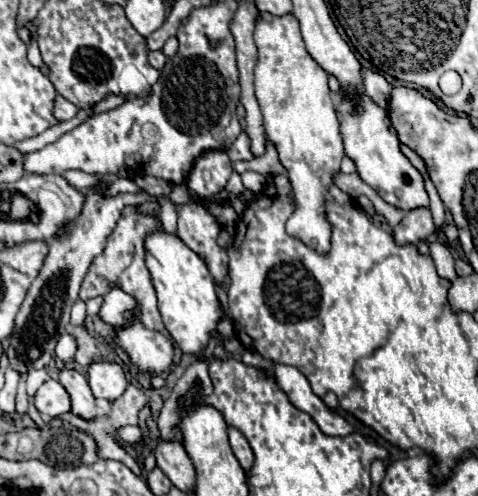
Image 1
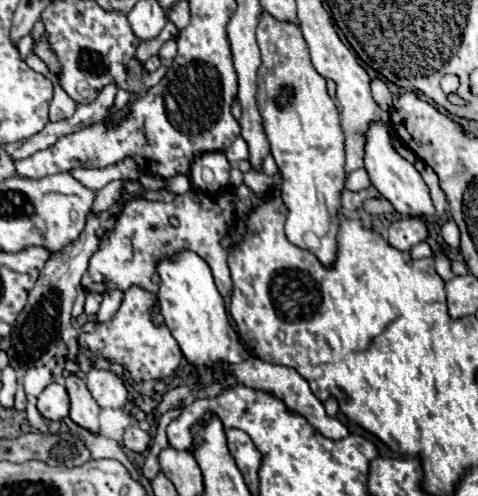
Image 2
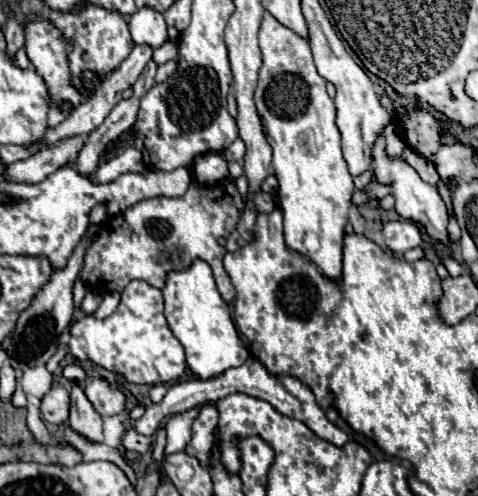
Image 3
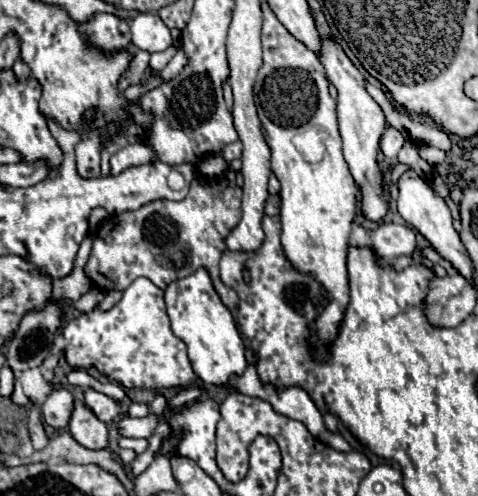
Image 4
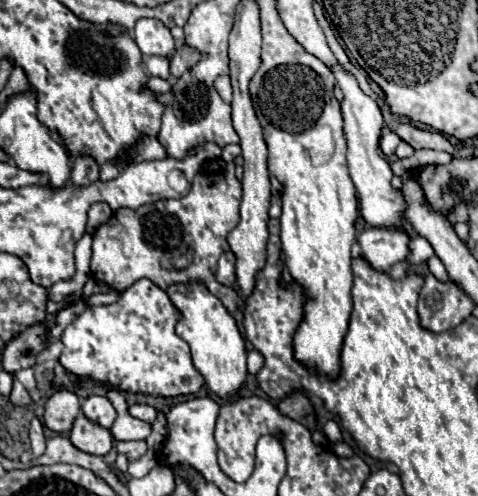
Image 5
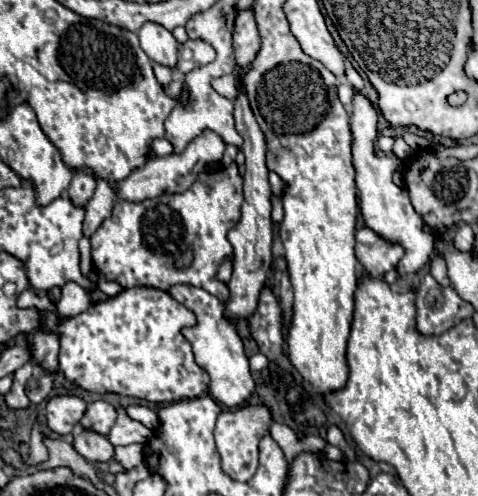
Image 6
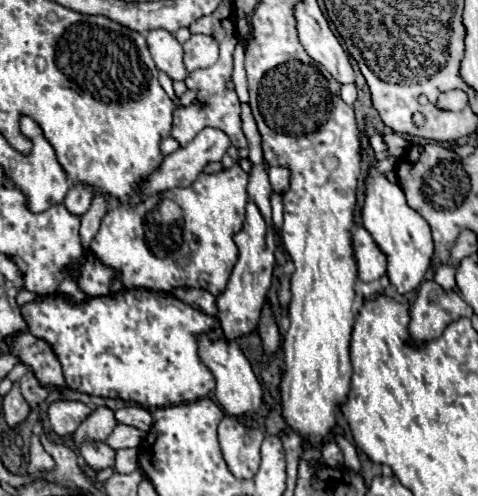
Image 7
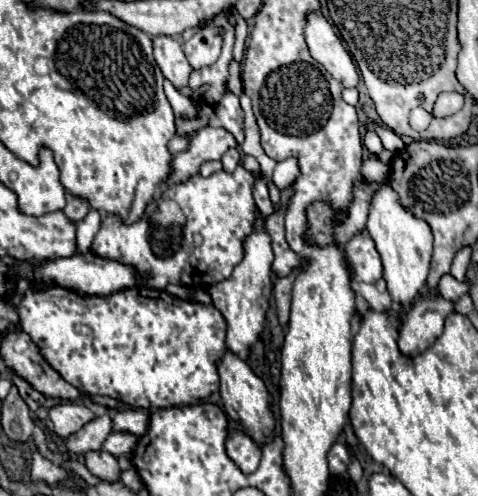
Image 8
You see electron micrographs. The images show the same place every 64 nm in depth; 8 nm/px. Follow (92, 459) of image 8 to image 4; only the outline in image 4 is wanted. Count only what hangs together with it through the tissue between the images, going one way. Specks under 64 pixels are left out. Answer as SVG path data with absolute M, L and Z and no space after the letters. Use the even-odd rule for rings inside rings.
M76 396L74 398L74 410L68 424L70 434L84 444L86 448L106 448L108 446L108 428L104 422L100 422L92 410Z

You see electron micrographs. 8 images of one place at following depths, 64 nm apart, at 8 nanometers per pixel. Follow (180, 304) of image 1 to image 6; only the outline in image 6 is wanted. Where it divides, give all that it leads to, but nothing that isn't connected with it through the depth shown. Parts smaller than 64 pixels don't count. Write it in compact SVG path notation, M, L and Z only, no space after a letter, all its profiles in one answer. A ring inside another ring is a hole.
M176 284L168 290L168 294L196 316L196 324L182 328L182 334L192 344L196 364L210 376L210 394L224 406L238 408L254 392L254 380L248 368L248 358L244 354L238 330L234 322L228 320L224 314L224 304L206 290L188 284Z

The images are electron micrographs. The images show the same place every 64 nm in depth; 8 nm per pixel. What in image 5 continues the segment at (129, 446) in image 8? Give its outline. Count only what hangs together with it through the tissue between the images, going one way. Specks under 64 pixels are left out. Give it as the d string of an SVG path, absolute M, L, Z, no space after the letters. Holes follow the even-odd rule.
M108 386L108 392L106 392L108 400L114 404L116 412L118 412L118 418L114 422L114 426L110 428L112 436L116 440L146 440L150 436L150 430L152 426L144 420L138 420L138 418L132 418L128 414L128 406L126 402L122 400L122 392L118 388L112 388Z

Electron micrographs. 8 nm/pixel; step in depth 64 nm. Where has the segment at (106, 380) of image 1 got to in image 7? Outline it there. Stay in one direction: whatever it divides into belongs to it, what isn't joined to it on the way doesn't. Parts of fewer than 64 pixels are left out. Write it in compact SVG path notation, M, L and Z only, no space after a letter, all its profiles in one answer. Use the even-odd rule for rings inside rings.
M100 406L92 410L92 414L86 420L82 420L78 430L72 434L74 442L80 444L80 440L106 440L116 424L118 422L114 418L114 412L106 406Z

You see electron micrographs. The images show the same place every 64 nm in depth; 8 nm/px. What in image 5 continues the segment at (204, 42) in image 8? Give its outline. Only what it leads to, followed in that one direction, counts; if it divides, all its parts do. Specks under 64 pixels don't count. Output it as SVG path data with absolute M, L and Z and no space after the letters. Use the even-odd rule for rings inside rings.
M186 44L180 46L170 60L170 76L182 76L188 68L192 68L192 64L196 64L196 60L200 60L200 54L194 48Z

